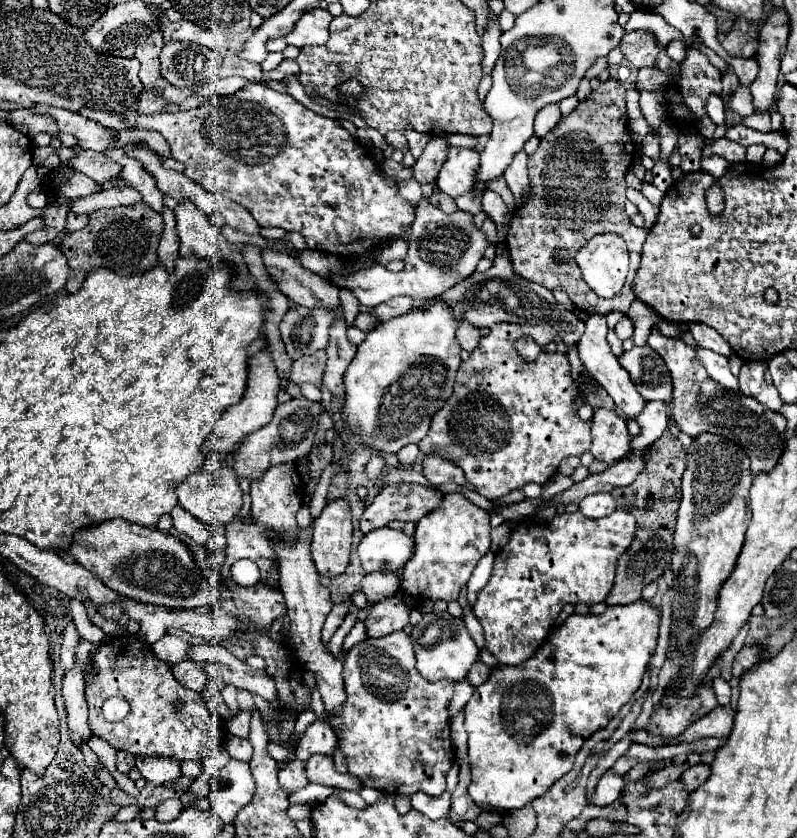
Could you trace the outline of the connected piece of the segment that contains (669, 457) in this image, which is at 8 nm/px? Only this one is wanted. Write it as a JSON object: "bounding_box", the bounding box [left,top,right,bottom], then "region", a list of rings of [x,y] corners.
{"bounding_box":[605,430,687,606],"region":[[[667,430],[653,446],[651,452],[647,454],[647,464],[643,468],[643,472],[637,476],[637,480],[625,488],[617,488],[615,492],[611,492],[611,496],[617,500],[617,508],[619,510],[627,510],[635,516],[637,520],[637,534],[635,540],[631,544],[631,548],[627,548],[627,552],[623,552],[623,556],[619,558],[617,564],[617,576],[615,576],[615,586],[611,590],[611,594],[607,596],[605,604],[613,606],[613,604],[631,604],[635,600],[641,598],[641,590],[645,584],[657,580],[663,574],[663,566],[671,564],[671,554],[673,554],[673,530],[675,530],[675,518],[677,518],[677,508],[679,508],[679,500],[681,500],[681,476],[685,472],[685,464],[687,464],[687,456],[681,448],[681,442],[677,438],[671,436],[671,432]]]}

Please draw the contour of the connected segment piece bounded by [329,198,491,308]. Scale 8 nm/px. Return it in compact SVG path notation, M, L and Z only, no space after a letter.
M421 198L417 206L415 218L439 218L439 222L413 222L411 238L409 238L409 252L405 258L405 268L397 274L383 272L383 266L373 262L363 270L351 270L347 274L331 274L329 282L335 286L351 290L359 304L363 306L377 306L395 296L411 296L417 304L443 294L451 286L459 284L467 276L471 276L477 268L477 262L485 256L487 246L491 244L487 236L473 224L473 214L469 212L453 212L445 214L441 208Z

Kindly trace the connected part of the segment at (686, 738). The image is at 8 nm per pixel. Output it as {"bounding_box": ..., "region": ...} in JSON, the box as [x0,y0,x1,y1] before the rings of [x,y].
{"bounding_box":[671,706,735,742],"region":[[[717,706],[711,710],[711,714],[703,716],[701,720],[693,722],[681,736],[671,738],[673,742],[693,742],[705,736],[725,736],[731,734],[731,722],[735,718],[735,708],[733,706]]]}

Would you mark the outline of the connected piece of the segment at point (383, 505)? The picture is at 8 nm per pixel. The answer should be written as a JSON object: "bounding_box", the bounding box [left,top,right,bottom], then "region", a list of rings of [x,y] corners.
{"bounding_box":[359,484,443,534],"region":[[[397,484],[383,488],[365,508],[359,528],[363,534],[387,526],[391,520],[417,522],[441,502],[443,494],[419,484]]]}

